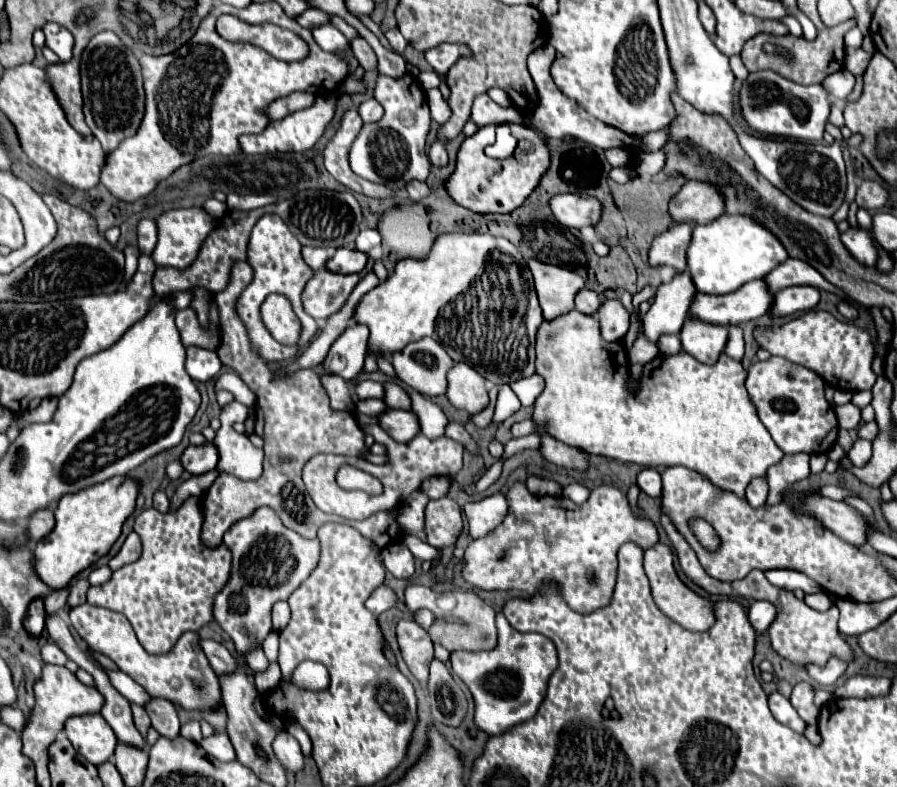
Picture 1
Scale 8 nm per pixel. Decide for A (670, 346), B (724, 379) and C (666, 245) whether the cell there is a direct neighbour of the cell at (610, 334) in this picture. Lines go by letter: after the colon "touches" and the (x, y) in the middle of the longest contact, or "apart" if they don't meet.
A: apart
B: touches (601, 335)
C: apart

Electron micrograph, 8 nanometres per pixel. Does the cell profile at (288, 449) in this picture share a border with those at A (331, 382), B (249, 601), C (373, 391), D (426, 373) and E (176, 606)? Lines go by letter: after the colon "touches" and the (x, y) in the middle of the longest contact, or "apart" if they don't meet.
A: touches (329, 399)
B: touches (276, 515)
C: apart
D: apart
E: touches (201, 529)

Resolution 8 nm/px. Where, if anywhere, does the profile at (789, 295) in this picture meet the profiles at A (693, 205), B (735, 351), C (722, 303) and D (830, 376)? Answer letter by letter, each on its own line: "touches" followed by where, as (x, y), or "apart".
A: apart
B: apart
C: touches (771, 303)
D: touches (799, 313)

